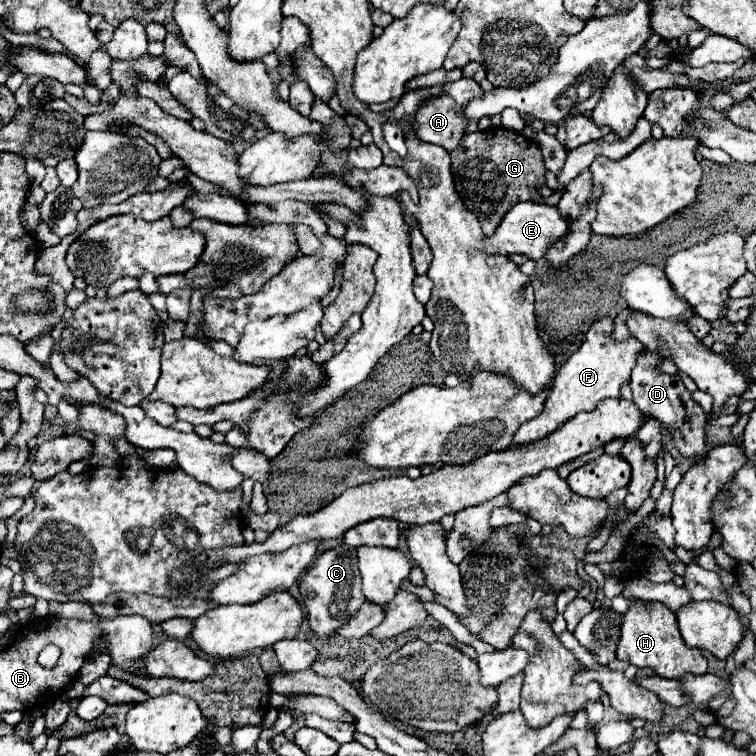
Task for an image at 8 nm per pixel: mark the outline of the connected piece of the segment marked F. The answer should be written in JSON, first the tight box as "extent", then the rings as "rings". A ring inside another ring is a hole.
{"extent":[512,317,644,445],"rings":[[[604,317],[590,327],[580,349],[572,357],[568,357],[564,365],[558,367],[544,411],[536,419],[520,425],[516,437],[512,439],[512,445],[528,445],[538,439],[544,439],[550,433],[554,433],[558,427],[562,427],[566,421],[570,421],[574,415],[578,415],[580,411],[596,409],[596,405],[606,397],[620,397],[620,387],[622,383],[630,381],[630,371],[636,365],[636,357],[644,349],[644,345],[634,337],[630,337],[624,343],[612,341],[610,339],[612,327],[614,323],[610,317]]]}

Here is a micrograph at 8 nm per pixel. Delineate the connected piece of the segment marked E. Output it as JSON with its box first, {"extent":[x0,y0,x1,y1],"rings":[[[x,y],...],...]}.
{"extent":[484,203,570,259],"rings":[[[516,203],[510,213],[504,217],[504,221],[498,225],[496,233],[492,237],[484,237],[484,249],[488,253],[500,253],[500,255],[512,255],[522,253],[530,259],[540,259],[546,255],[548,247],[556,241],[564,239],[568,235],[570,227],[566,219],[560,215],[558,207],[546,205],[546,203]]]}

